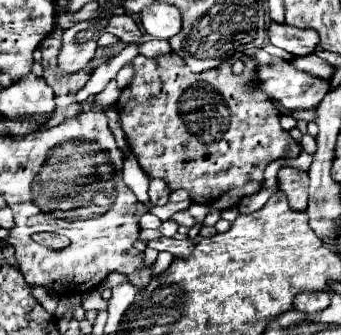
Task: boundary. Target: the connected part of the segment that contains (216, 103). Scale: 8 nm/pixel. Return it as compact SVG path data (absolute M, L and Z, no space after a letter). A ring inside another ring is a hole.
M176 53L156 59L138 55L134 57L132 67L134 79L116 103L116 109L122 107L118 113L128 145L148 177L164 179L170 189L188 191L194 203L214 209L228 209L236 205L242 197L260 191L262 175L270 161L278 157L296 157L300 153L300 145L290 137L288 131L280 127L280 111L270 99L266 99L264 91L260 89L260 83L256 81L256 75L250 75L252 71L242 73L242 81L246 79L246 85L242 85L244 95L234 95L232 91L214 87L212 75L208 71L192 73L186 61ZM184 91L202 91L200 103L194 105L194 101L182 101Z

